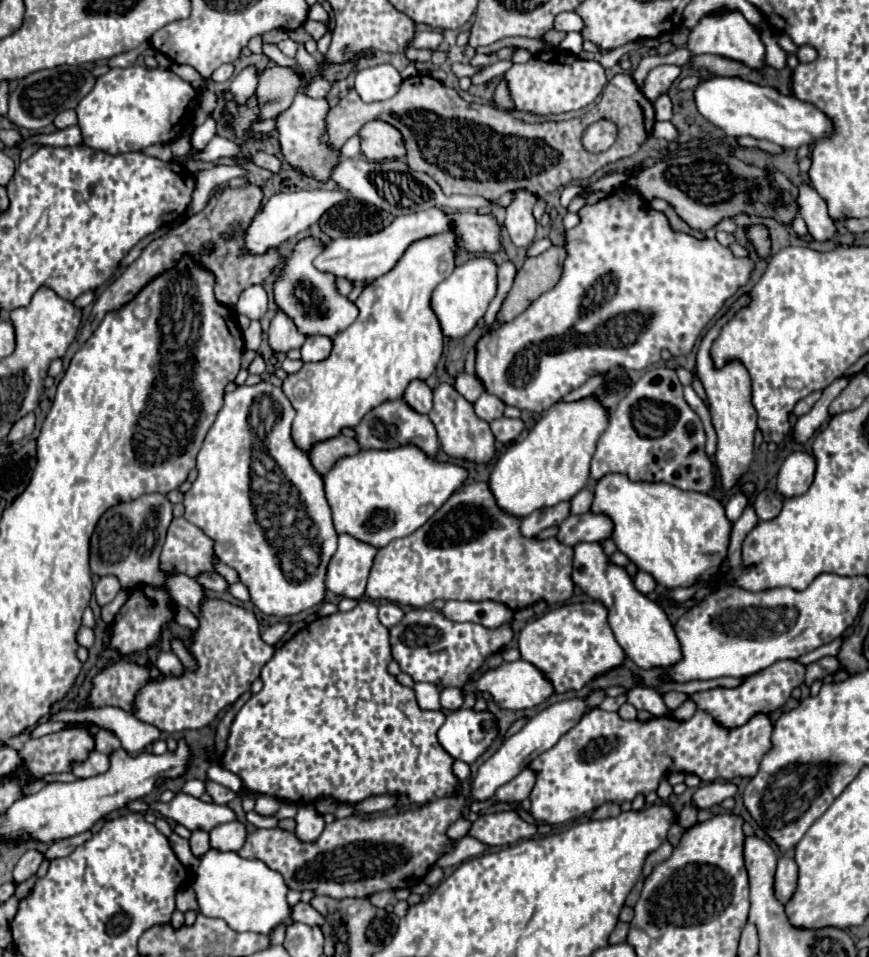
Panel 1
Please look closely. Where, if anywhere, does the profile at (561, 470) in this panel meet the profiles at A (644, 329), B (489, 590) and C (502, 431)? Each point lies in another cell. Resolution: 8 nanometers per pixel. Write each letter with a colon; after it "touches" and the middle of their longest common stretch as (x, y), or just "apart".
A: touches (548, 409)
B: touches (499, 504)
C: touches (516, 440)

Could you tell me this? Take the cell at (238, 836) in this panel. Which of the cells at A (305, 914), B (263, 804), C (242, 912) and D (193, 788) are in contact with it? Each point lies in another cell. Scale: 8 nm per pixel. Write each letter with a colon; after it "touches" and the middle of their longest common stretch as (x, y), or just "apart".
A: apart
B: apart
C: touches (223, 851)
D: apart

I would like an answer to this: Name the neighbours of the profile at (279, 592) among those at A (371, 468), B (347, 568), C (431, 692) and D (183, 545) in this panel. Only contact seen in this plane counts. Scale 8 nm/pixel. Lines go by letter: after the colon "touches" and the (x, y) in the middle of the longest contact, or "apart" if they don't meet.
A: touches (329, 507)
B: touches (328, 561)
C: apart
D: touches (201, 531)

